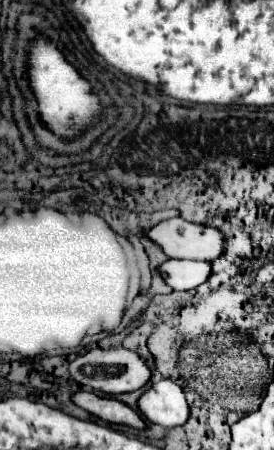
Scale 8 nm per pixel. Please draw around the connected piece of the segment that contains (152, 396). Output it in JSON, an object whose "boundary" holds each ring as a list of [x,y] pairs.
{"boundary":[[[158,380],[138,400],[138,408],[154,424],[164,428],[182,426],[188,420],[188,404],[182,388],[172,380]]]}

